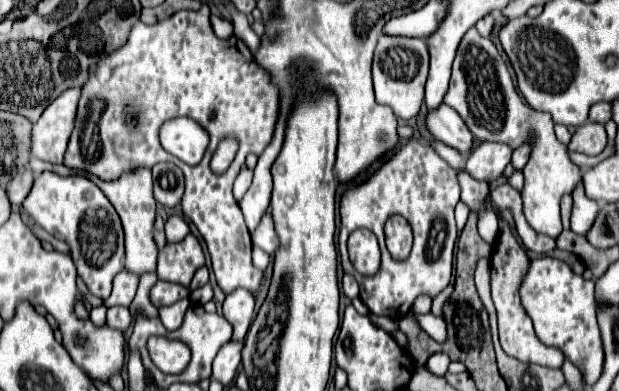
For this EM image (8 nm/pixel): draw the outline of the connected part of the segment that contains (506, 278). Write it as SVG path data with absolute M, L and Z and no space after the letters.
M499 219L499 238L497 238L497 242L493 246L493 254L491 254L491 298L493 298L495 310L497 310L499 342L505 350L505 354L509 354L521 362L531 362L531 364L549 366L549 368L561 368L563 352L559 348L551 348L551 346L543 344L537 338L537 334L533 330L533 322L521 304L519 286L529 272L531 258L527 256L527 252L519 244L513 230L515 227L511 227L503 219Z

